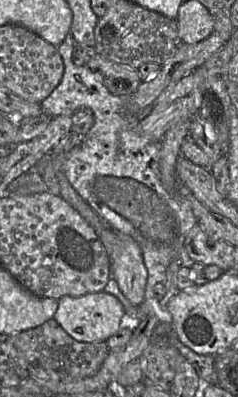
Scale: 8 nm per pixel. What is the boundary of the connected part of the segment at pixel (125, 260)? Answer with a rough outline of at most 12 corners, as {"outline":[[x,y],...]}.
{"outline":[[62,169],[59,196],[94,229],[112,277],[129,302],[144,301],[148,278],[142,250],[109,227],[73,189]]}

